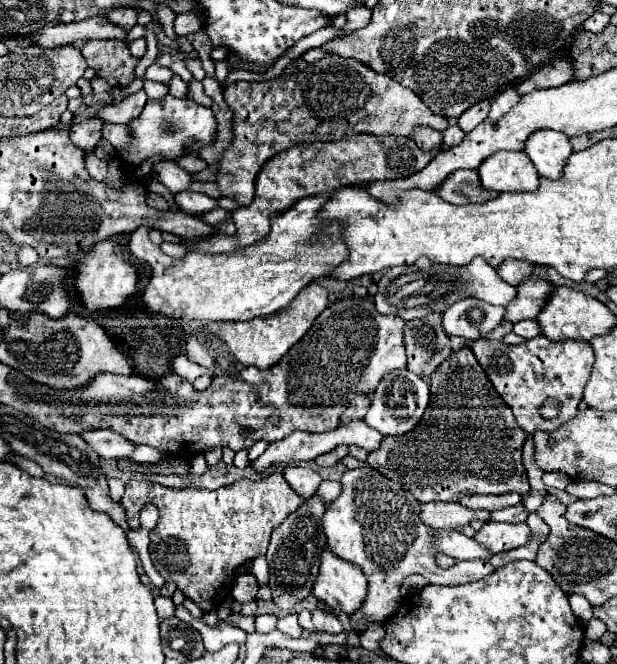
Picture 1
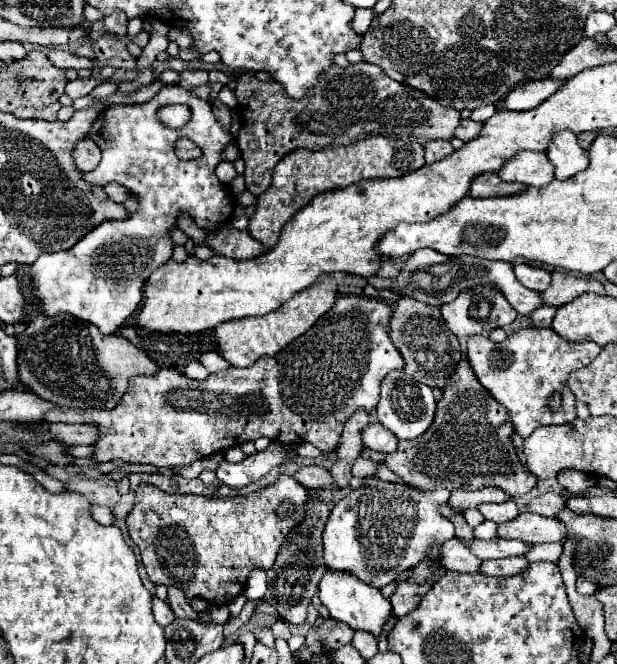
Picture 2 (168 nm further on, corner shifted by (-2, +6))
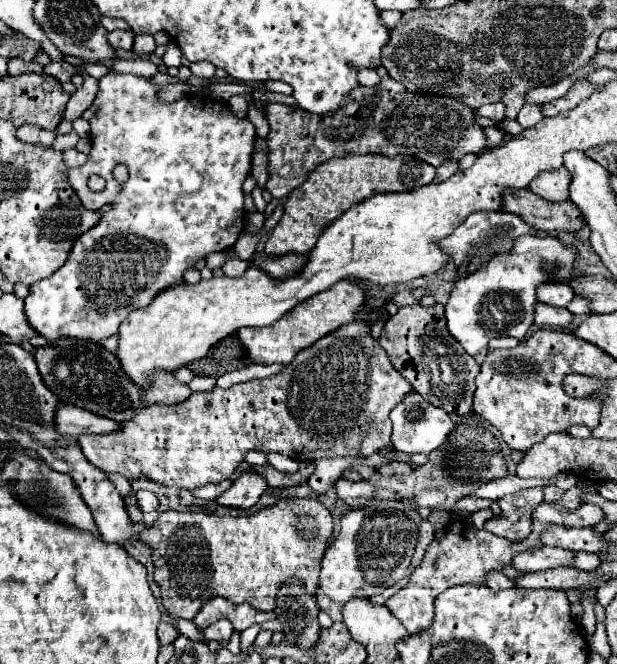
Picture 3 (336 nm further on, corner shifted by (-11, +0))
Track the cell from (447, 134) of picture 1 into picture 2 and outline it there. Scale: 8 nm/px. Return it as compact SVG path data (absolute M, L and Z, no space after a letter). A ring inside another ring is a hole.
M461 120L459 128L455 130L455 136L461 138L463 142L469 142L471 138L477 138L477 136L479 136L481 128L483 128L483 124L477 124L477 122L473 122L473 120Z

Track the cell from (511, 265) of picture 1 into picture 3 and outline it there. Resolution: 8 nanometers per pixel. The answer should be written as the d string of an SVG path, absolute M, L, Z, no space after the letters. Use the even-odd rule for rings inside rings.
M560 282L560 284L540 284L536 294L538 294L540 302L550 304L550 306L562 306L562 308L574 298L574 292L572 292L572 288L566 282Z

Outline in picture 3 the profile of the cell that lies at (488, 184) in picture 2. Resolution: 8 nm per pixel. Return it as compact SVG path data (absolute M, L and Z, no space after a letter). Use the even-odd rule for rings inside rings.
M520 188L516 192L504 192L504 208L506 212L522 216L530 226L552 232L552 230L578 230L584 224L582 212L566 202L548 202L528 188Z

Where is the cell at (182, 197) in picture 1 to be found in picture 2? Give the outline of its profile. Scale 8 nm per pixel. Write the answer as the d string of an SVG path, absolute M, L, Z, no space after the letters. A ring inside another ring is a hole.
M165 86L157 100L151 100L143 106L111 106L105 112L101 112L91 126L87 134L101 150L101 162L95 170L85 172L83 180L95 186L105 186L109 182L117 182L129 190L129 194L137 200L139 208L135 212L127 212L125 220L109 220L99 226L95 226L89 234L85 234L73 248L43 254L35 264L31 264L29 276L31 276L31 294L41 304L41 310L45 316L57 316L61 312L71 314L79 320L95 324L103 334L113 334L141 304L141 288L147 280L147 276L165 264L173 254L173 242L171 242L171 230L177 226L177 218L181 214L187 214L195 220L195 224L203 230L215 230L219 226L229 224L235 208L235 200L225 184L221 184L215 176L217 164L223 160L223 150L231 142L231 134L223 130L223 126L213 116L211 104L207 100L197 98L193 92L181 88L181 86ZM171 104L185 104L191 110L191 118L183 128L169 128L157 118L157 110ZM187 136L193 140L203 156L191 160L180 160L175 153L177 138Z

